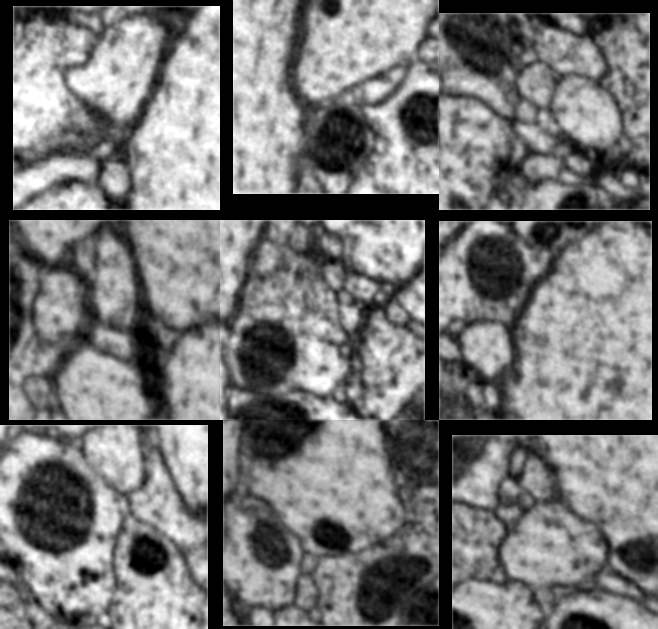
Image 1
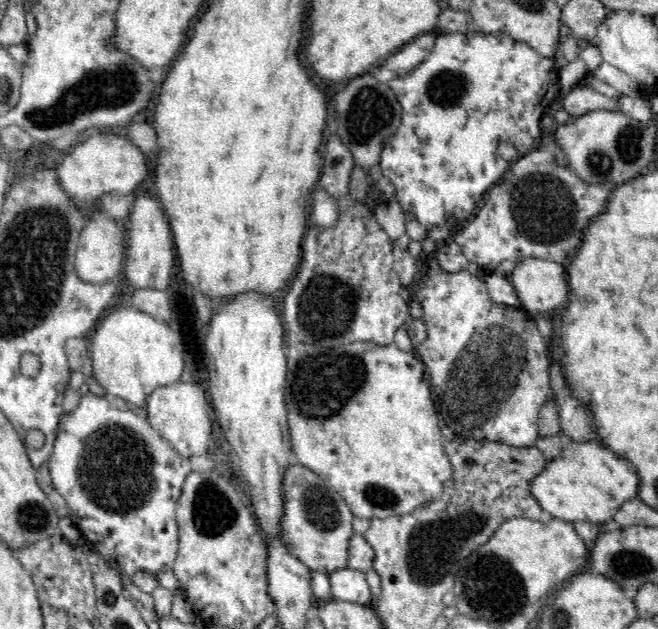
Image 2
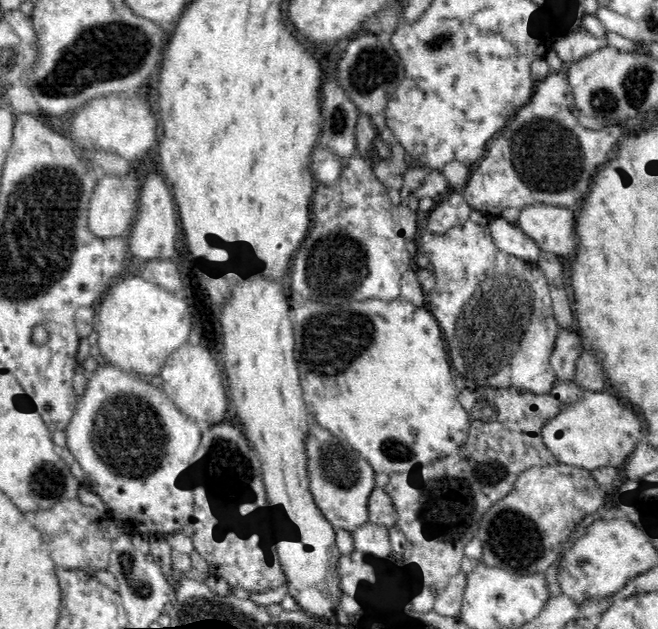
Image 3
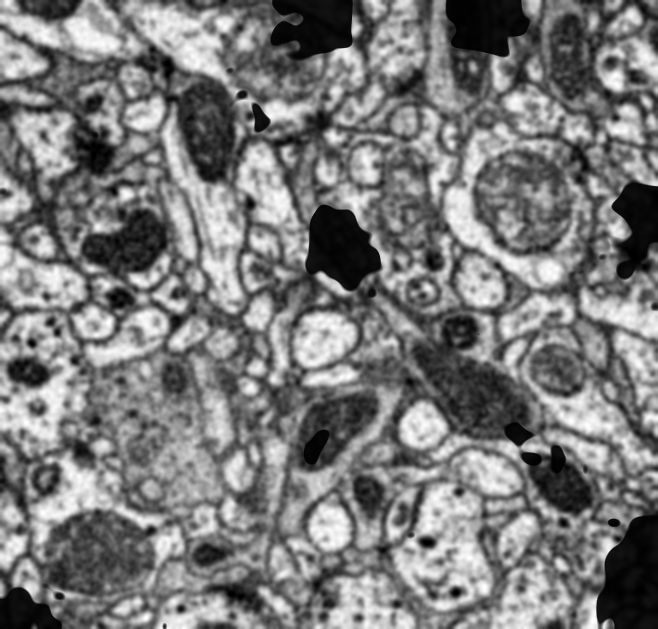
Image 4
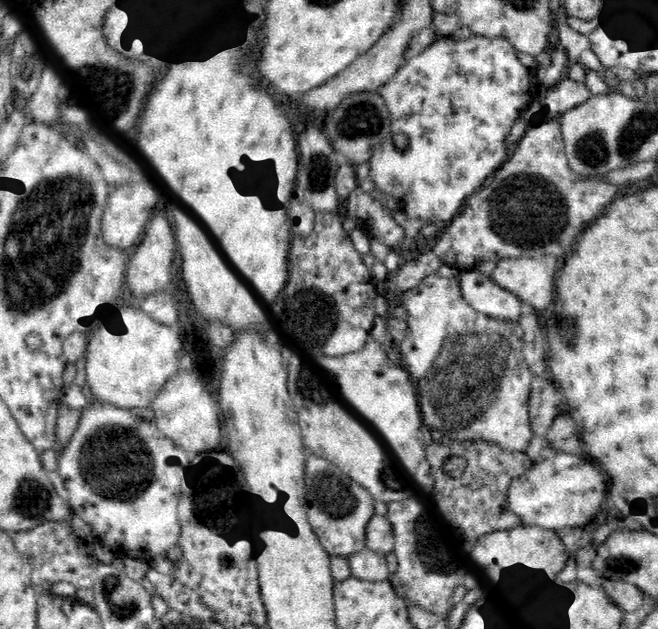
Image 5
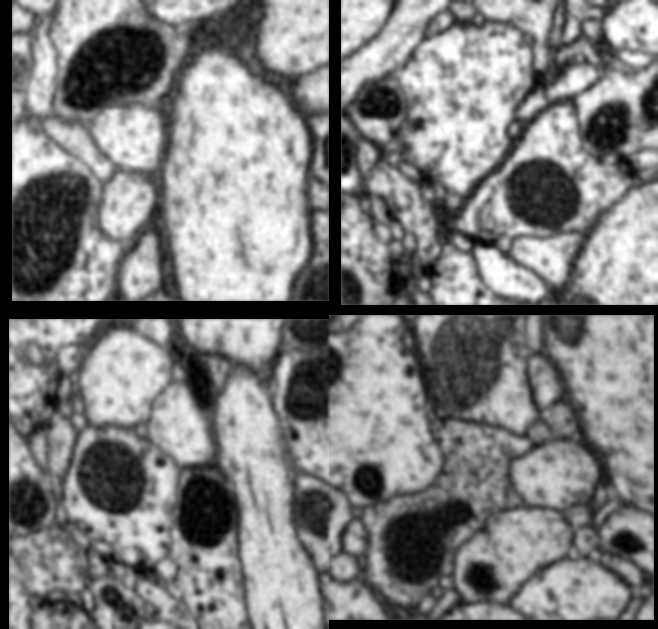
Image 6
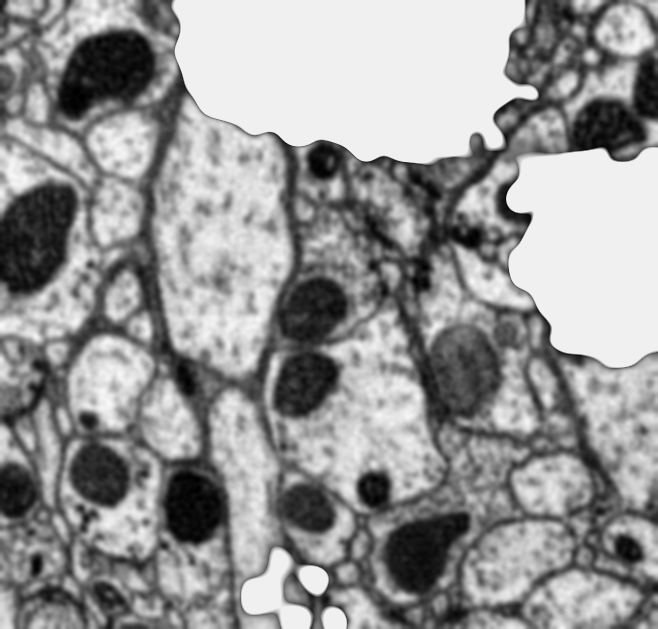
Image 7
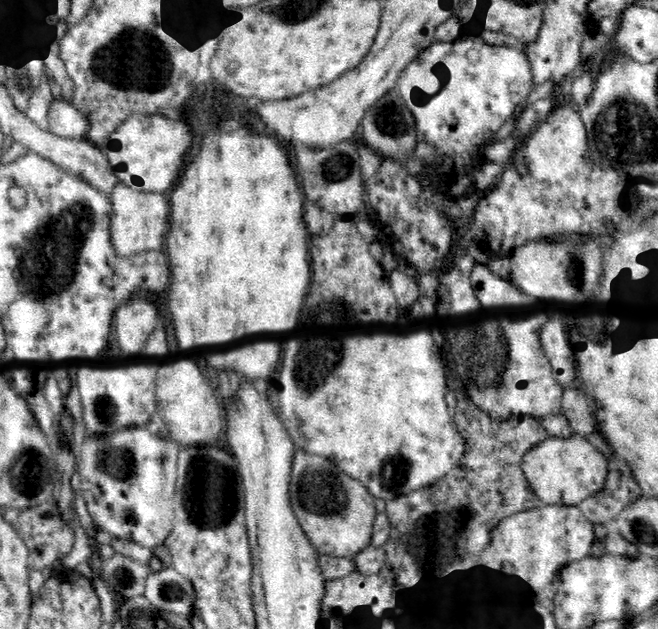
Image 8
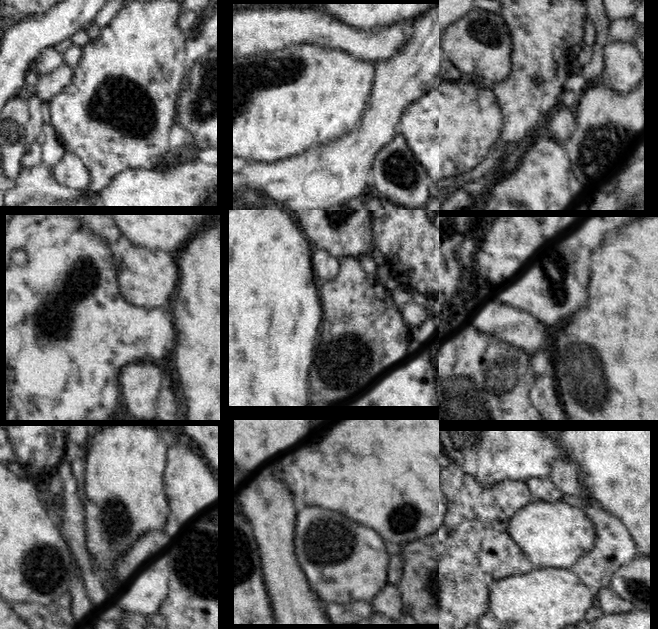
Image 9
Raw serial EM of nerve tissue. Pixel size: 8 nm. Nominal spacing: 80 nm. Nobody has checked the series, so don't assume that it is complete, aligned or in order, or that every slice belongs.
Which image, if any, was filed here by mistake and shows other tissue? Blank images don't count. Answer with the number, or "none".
4

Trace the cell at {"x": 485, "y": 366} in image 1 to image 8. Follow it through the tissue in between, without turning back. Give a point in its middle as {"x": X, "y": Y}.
{"x": 564, "y": 272}

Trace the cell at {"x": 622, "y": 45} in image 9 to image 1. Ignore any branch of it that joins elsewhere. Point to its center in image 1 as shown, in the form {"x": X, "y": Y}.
{"x": 588, "y": 114}

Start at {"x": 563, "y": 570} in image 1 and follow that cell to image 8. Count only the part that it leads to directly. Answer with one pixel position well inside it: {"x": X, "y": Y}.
{"x": 565, "y": 471}

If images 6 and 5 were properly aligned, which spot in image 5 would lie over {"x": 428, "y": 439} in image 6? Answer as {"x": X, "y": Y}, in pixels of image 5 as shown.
{"x": 418, "y": 461}

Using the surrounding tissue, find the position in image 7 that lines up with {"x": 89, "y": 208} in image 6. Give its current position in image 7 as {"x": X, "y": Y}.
{"x": 78, "y": 222}

